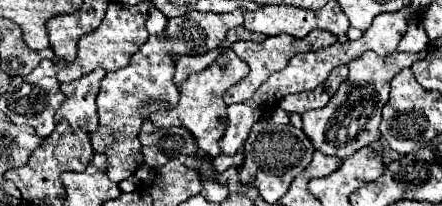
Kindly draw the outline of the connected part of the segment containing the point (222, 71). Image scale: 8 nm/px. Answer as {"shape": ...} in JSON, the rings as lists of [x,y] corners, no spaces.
{"shape":[[[227,49],[211,67],[207,67],[207,71],[201,73],[193,73],[187,83],[181,89],[181,99],[177,103],[175,109],[171,111],[155,111],[149,115],[149,119],[157,125],[157,127],[171,127],[171,125],[183,125],[187,127],[199,145],[197,155],[199,157],[215,157],[219,155],[219,139],[227,127],[227,105],[223,101],[223,93],[233,87],[235,83],[239,83],[245,75],[247,75],[249,67],[245,61],[241,61],[233,49]]]}

